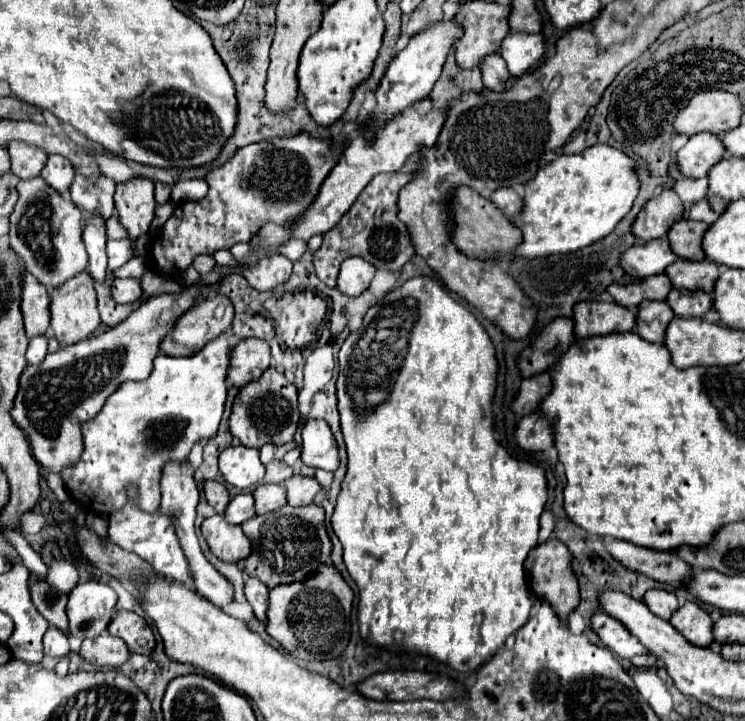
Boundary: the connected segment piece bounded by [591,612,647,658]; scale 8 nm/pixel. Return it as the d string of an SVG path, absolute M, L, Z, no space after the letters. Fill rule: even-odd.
M595 612L591 616L591 628L599 636L599 640L619 658L633 658L635 654L647 654L645 646L641 646L637 638L633 638L621 622L613 620L605 612Z

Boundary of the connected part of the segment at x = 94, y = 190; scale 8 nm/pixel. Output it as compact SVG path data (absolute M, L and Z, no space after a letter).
M75 174L69 194L77 206L81 206L87 212L93 212L95 216L109 218L113 214L115 182L105 174L101 174L97 182L89 182L87 178L81 178L81 174Z

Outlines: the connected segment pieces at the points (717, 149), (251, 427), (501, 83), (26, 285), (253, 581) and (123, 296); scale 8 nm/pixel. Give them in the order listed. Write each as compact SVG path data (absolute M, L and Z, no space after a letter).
M709 132L695 134L677 152L677 168L685 178L705 178L709 168L723 158L723 152L719 136Z
M267 368L259 380L253 380L239 390L229 416L229 430L247 448L261 448L263 444L277 446L293 440L299 420L301 414L295 384L291 384L285 374L277 372L275 368Z
M497 52L487 54L481 60L479 68L481 68L481 74L483 74L485 88L489 88L489 90L505 88L505 80L509 78L509 72L507 72L507 66L505 66L505 60Z
M25 272L21 278L23 294L21 294L21 312L25 320L27 338L45 334L49 328L49 294L33 274Z
M249 578L245 582L245 598L253 606L253 612L255 612L257 620L265 622L265 610L267 610L267 604L269 604L267 586L263 582L259 582L257 578Z
M115 280L111 286L113 298L117 304L131 304L141 298L141 286L139 280Z

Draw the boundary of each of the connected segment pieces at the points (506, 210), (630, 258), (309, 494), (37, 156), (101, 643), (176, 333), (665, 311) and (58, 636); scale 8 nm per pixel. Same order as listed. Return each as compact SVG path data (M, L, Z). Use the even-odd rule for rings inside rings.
M501 188L501 190L497 190L497 192L491 192L489 200L491 200L505 216L513 216L513 214L517 214L517 212L523 208L521 196L515 194L511 188Z
M667 238L639 242L621 256L621 268L631 278L647 278L661 274L677 256L671 252Z
M291 476L283 482L283 486L289 506L307 506L313 502L313 496L317 492L323 492L313 478L303 478L303 476Z
M9 142L7 150L11 156L11 172L21 180L39 176L47 162L47 154L43 150L37 150L35 146L25 146L25 142Z
M99 634L95 640L83 640L81 656L95 664L107 668L119 668L129 660L129 650L121 638L113 638L111 634Z
M213 294L181 314L173 332L173 354L191 356L231 328L233 304L223 294Z
M641 302L637 306L637 334L655 344L663 344L663 332L673 318L673 310L667 302Z
M49 628L45 632L45 638L43 638L43 650L47 656L67 656L69 654L69 642L67 642L67 634L57 630L57 628Z

